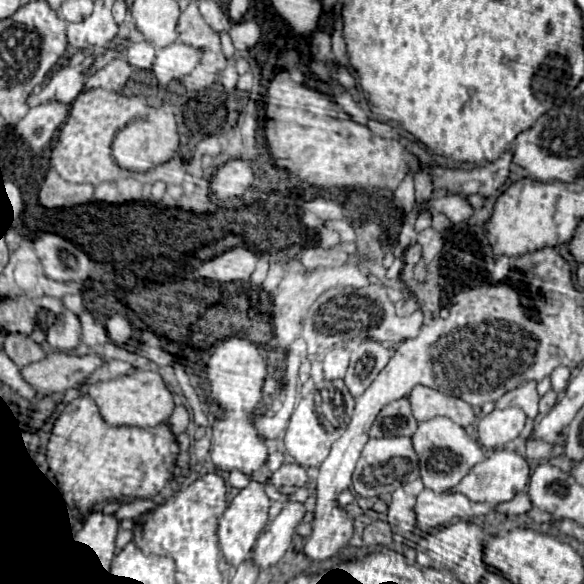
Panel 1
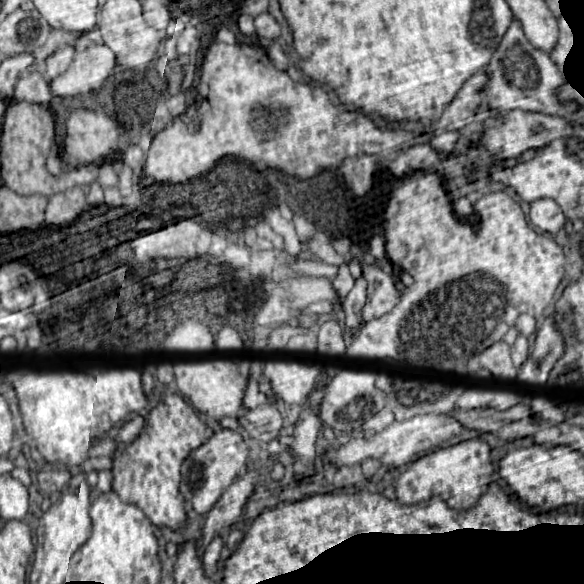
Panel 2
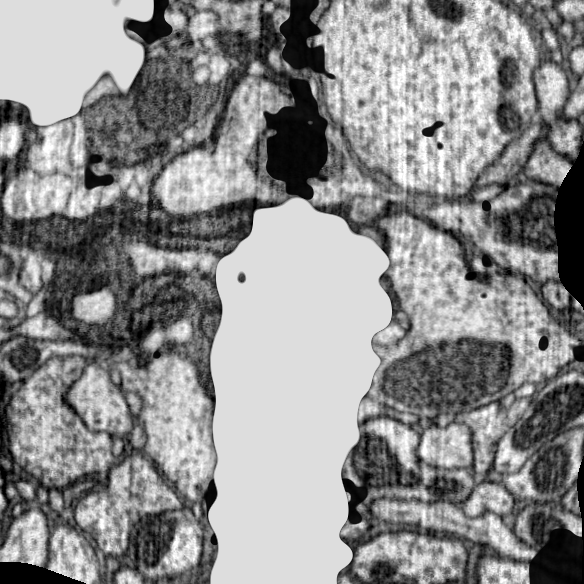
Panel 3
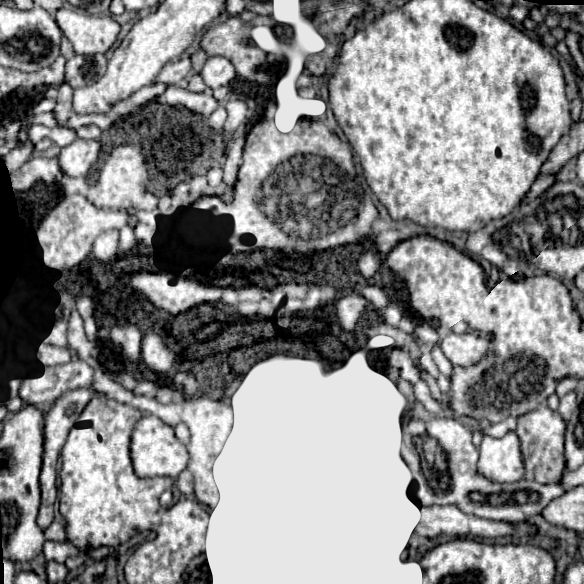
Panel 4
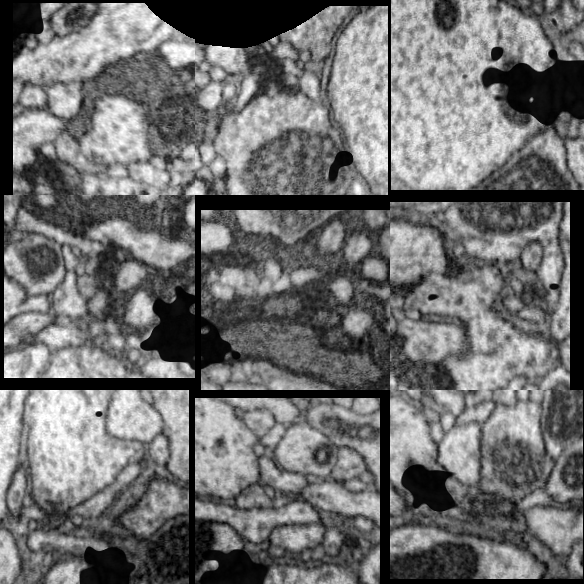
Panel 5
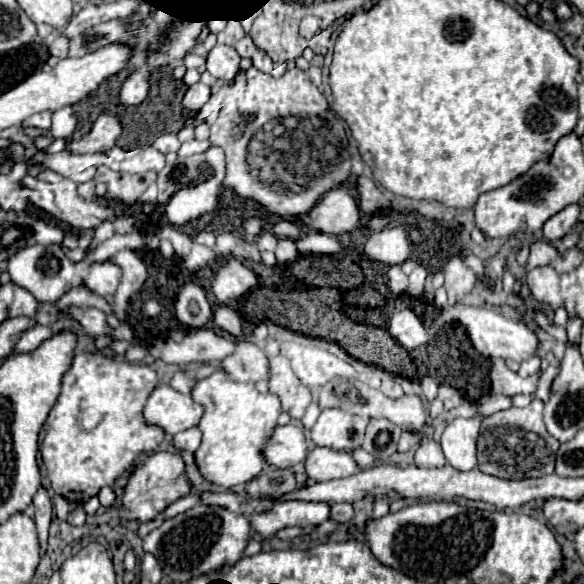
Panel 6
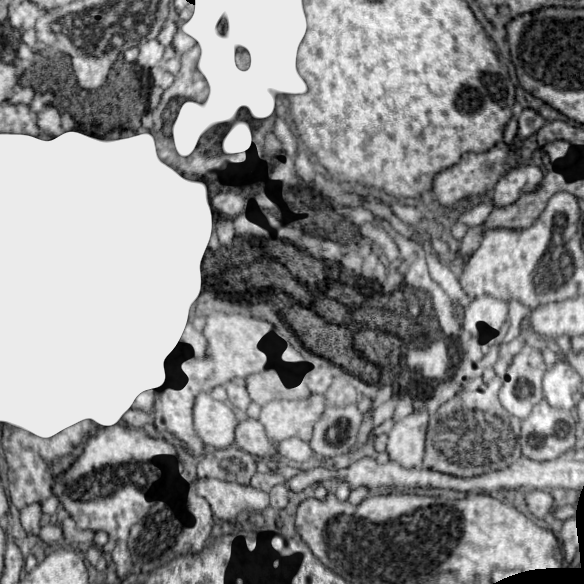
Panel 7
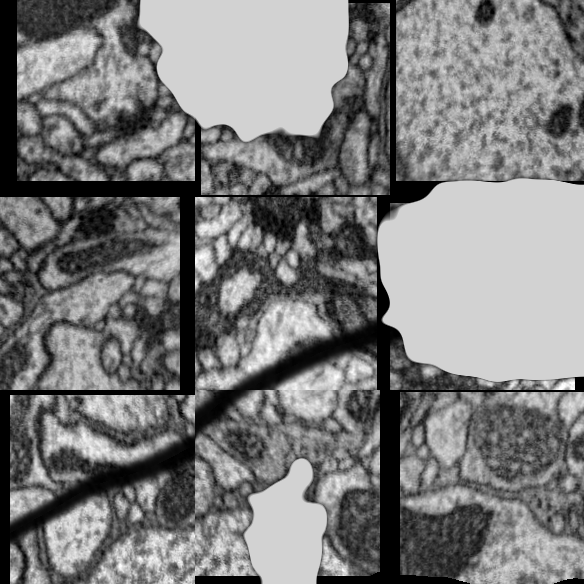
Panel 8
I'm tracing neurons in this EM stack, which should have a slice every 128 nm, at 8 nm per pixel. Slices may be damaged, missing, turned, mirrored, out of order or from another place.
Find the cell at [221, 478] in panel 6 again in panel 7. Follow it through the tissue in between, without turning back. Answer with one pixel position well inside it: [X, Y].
[238, 345]

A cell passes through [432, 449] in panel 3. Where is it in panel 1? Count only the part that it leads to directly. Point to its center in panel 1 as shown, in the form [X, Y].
[503, 426]

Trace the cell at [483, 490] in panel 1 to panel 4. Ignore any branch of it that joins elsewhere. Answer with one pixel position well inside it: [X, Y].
[581, 511]

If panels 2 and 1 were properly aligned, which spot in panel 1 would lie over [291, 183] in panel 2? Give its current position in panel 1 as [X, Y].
[354, 208]

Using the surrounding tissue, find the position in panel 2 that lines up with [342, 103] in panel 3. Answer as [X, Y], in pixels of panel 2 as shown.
[316, 50]

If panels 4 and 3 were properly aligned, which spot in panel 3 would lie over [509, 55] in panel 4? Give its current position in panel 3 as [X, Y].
[491, 35]

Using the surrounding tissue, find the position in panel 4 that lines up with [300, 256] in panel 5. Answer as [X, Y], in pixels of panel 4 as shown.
[311, 270]

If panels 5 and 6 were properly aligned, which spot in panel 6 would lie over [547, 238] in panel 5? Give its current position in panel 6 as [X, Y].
[571, 220]

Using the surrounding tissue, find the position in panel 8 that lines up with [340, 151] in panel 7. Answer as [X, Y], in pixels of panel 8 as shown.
[432, 165]

